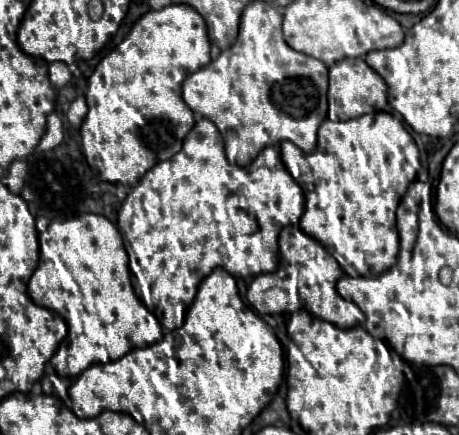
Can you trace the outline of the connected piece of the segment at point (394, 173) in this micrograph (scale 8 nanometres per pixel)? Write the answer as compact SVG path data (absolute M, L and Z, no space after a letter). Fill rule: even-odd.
M372 112L346 122L324 120L318 130L316 151L304 153L294 144L282 142L280 154L282 162L286 164L294 180L300 184L306 198L306 210L300 218L300 228L308 236L316 238L322 246L331 249L331 255L340 264L344 274L372 278L396 264L398 230L395 212L401 199L400 192L407 191L408 185L417 179L421 168L419 149L412 136L408 134L408 130L404 128L402 120L398 120L390 112ZM384 164L386 166L390 164L388 174L384 174Z

